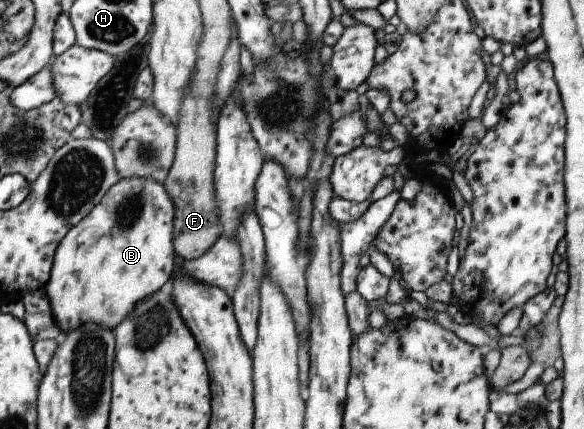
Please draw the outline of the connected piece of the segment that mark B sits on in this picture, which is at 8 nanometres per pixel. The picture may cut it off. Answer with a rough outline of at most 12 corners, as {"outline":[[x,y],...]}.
{"outline":[[119,179],[54,251],[60,336],[172,278],[173,204]]}

